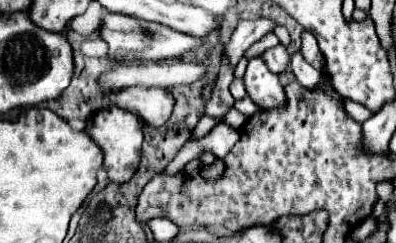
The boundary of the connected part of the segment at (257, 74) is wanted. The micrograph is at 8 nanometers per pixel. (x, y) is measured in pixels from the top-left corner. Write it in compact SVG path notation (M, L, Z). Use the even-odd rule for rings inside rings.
M261 58L249 60L243 82L245 82L247 96L261 110L269 110L279 104L285 104L285 94L283 94L277 74L269 72L269 68L265 66L265 62Z

